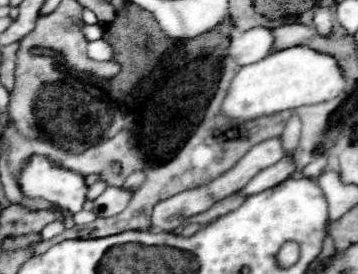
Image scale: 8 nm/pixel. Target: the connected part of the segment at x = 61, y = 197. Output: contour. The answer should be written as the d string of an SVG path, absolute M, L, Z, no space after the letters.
M34 156L26 164L18 184L26 196L44 198L54 206L70 210L72 214L82 210L88 190L80 174L60 168L42 156Z

